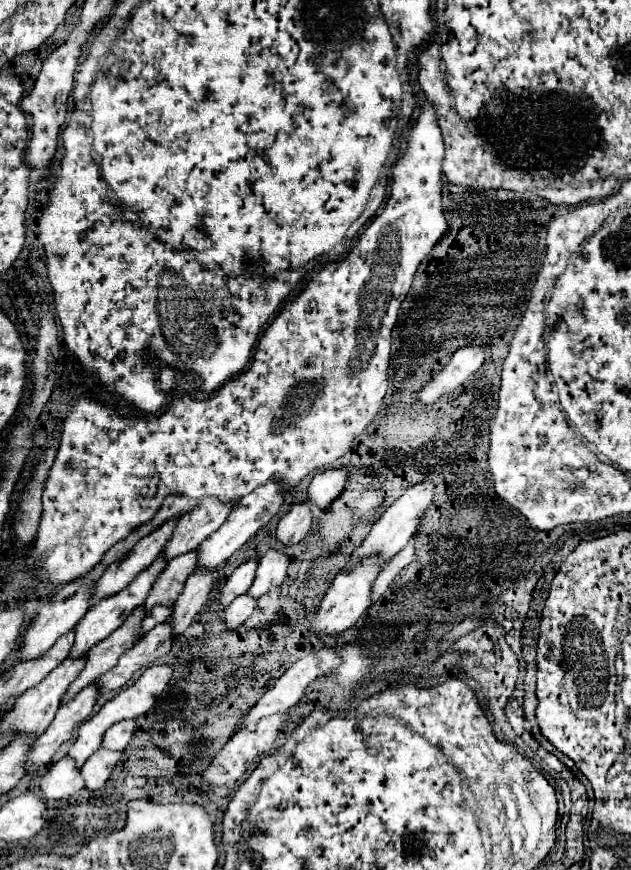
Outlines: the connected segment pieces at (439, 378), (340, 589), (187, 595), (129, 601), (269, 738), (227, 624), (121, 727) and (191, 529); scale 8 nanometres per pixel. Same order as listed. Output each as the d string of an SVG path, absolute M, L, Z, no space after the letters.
M462 347L454 353L450 363L444 367L444 371L436 373L428 385L424 385L416 399L422 405L432 405L440 395L454 391L460 387L470 375L474 375L484 363L484 351L480 347Z
M370 557L368 561L360 561L360 565L356 565L350 573L338 573L334 583L330 585L328 593L324 595L318 613L314 615L314 621L310 625L310 633L312 635L330 635L336 637L340 633L344 633L346 629L354 627L356 621L360 619L360 615L370 607L370 587L372 581L378 577L380 569L384 569L384 561Z
M216 569L216 573L192 573L184 585L184 591L180 593L180 597L174 603L172 615L170 615L170 625L172 625L172 637L182 635L192 619L196 617L196 613L204 607L208 593L212 591L210 587L214 585L214 581L220 577L220 569Z
M160 555L144 573L140 573L140 577L138 577L136 581L132 581L132 585L128 585L128 589L124 589L124 593L116 593L116 597L108 597L108 599L100 601L100 605L92 607L92 609L84 615L84 619L80 621L80 625L76 625L76 629L74 629L76 641L74 641L74 645L72 645L70 657L84 657L84 655L90 651L90 647L94 647L98 641L104 641L112 631L116 631L116 629L126 621L126 617L128 617L136 607L140 607L140 605L144 603L144 597L148 597L148 593L150 593L150 589L152 589L152 581L156 581L156 577L160 575L160 571L162 571L164 567L166 567L166 561L164 561L162 555Z
M276 713L272 717L264 717L264 721L260 721L258 729L254 733L236 733L222 749L220 753L214 757L214 761L210 763L210 767L202 773L202 781L206 787L220 787L220 785L230 785L236 783L256 761L256 757L266 755L272 751L272 745L276 741L276 737L280 735L280 725L284 723L284 719L288 717L288 713Z
M248 595L236 597L236 601L232 601L224 609L224 629L236 631L252 615L254 605L256 605L256 601L252 601L252 597L248 597Z
M126 719L126 721L118 721L116 725L112 725L106 735L104 735L104 741L102 741L102 747L108 747L108 749L114 749L114 751L122 751L132 735L136 733L136 721L134 719Z
M206 497L194 509L184 513L184 517L180 517L180 521L176 523L172 537L162 549L164 559L170 561L196 549L196 545L200 545L204 537L214 533L224 523L224 517L228 517L228 509L232 509L232 505L220 505L220 501L212 501Z

